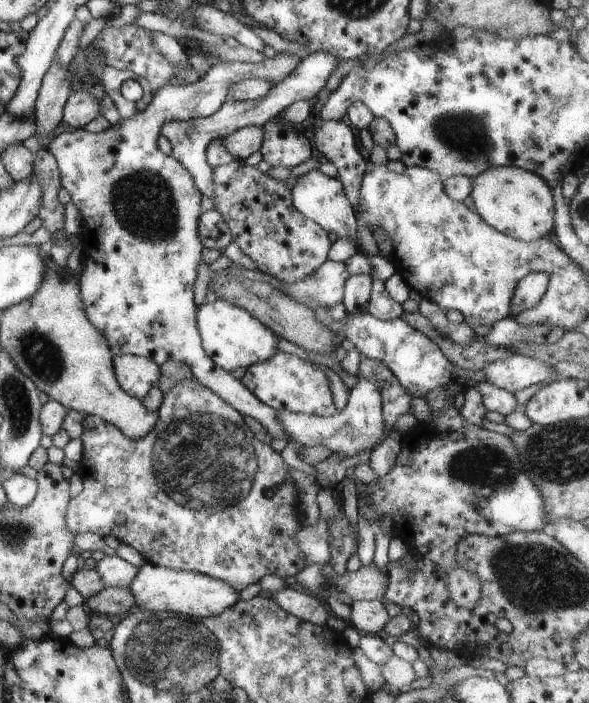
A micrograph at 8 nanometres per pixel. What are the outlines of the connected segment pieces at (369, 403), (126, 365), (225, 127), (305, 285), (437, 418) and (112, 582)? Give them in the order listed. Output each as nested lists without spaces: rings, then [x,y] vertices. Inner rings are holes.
[[[358,377],[358,384],[350,389],[348,402],[343,410],[328,417],[302,413],[290,414],[286,410],[280,410],[278,422],[286,430],[286,434],[292,436],[302,446],[326,446],[330,452],[352,458],[364,450],[372,452],[377,447],[378,438],[384,435],[386,422],[384,422],[382,405],[382,397],[378,388],[370,380]]]
[[[136,355],[113,357],[113,368],[124,392],[138,400],[160,384],[160,365],[150,359]]]
[[[312,52],[302,59],[302,62],[292,70],[290,76],[287,76],[284,82],[280,82],[274,88],[270,88],[270,92],[264,98],[246,101],[227,99],[210,116],[204,118],[179,117],[179,119],[174,119],[172,122],[166,122],[161,128],[161,134],[164,135],[164,138],[168,138],[174,148],[174,152],[171,154],[172,158],[176,158],[190,172],[190,176],[196,183],[196,188],[206,198],[214,198],[214,184],[212,184],[213,168],[208,164],[206,158],[209,142],[228,136],[228,134],[232,134],[232,132],[242,127],[264,126],[268,120],[280,115],[294,102],[310,100],[310,98],[316,97],[316,94],[324,88],[330,74],[332,74],[341,61],[342,59],[334,56],[332,52]]]
[[[327,260],[296,284],[279,281],[274,276],[266,276],[266,283],[280,288],[284,294],[294,298],[296,302],[310,306],[312,310],[320,307],[326,309],[332,306],[341,307],[345,282],[350,275],[344,262]]]
[[[442,387],[434,388],[434,390],[430,390],[430,392],[426,394],[425,400],[428,402],[428,406],[432,408],[434,418],[432,418],[430,422],[418,422],[403,435],[403,439],[401,440],[402,450],[400,451],[400,454],[398,454],[398,458],[396,458],[392,470],[390,470],[388,474],[379,477],[378,480],[370,482],[370,485],[367,485],[366,496],[360,498],[360,500],[358,499],[357,510],[358,514],[364,516],[368,520],[370,526],[375,526],[374,524],[378,524],[384,517],[391,517],[394,527],[400,534],[402,534],[404,542],[407,544],[408,552],[414,557],[426,556],[428,560],[432,560],[434,564],[444,568],[444,572],[446,572],[446,576],[448,576],[446,582],[448,582],[450,600],[452,600],[456,606],[472,611],[478,605],[478,602],[483,601],[485,596],[482,594],[482,582],[480,582],[480,578],[474,574],[474,571],[460,568],[460,566],[456,564],[456,554],[460,540],[462,540],[464,536],[468,536],[468,534],[482,534],[482,536],[492,536],[492,538],[494,538],[494,536],[508,536],[508,534],[512,534],[510,532],[514,532],[514,530],[542,531],[549,527],[546,524],[546,522],[548,522],[548,512],[546,512],[546,498],[542,496],[540,488],[538,488],[538,486],[536,486],[536,484],[522,472],[520,454],[518,454],[514,442],[512,442],[506,435],[501,435],[495,431],[486,430],[486,428],[482,428],[481,426],[466,422],[466,420],[460,416],[460,409],[458,410],[458,408],[452,404],[452,397],[454,394],[455,393],[453,393],[452,396],[444,394]]]
[[[104,555],[96,564],[95,570],[106,587],[130,586],[140,572],[140,568],[128,563],[118,555]]]

